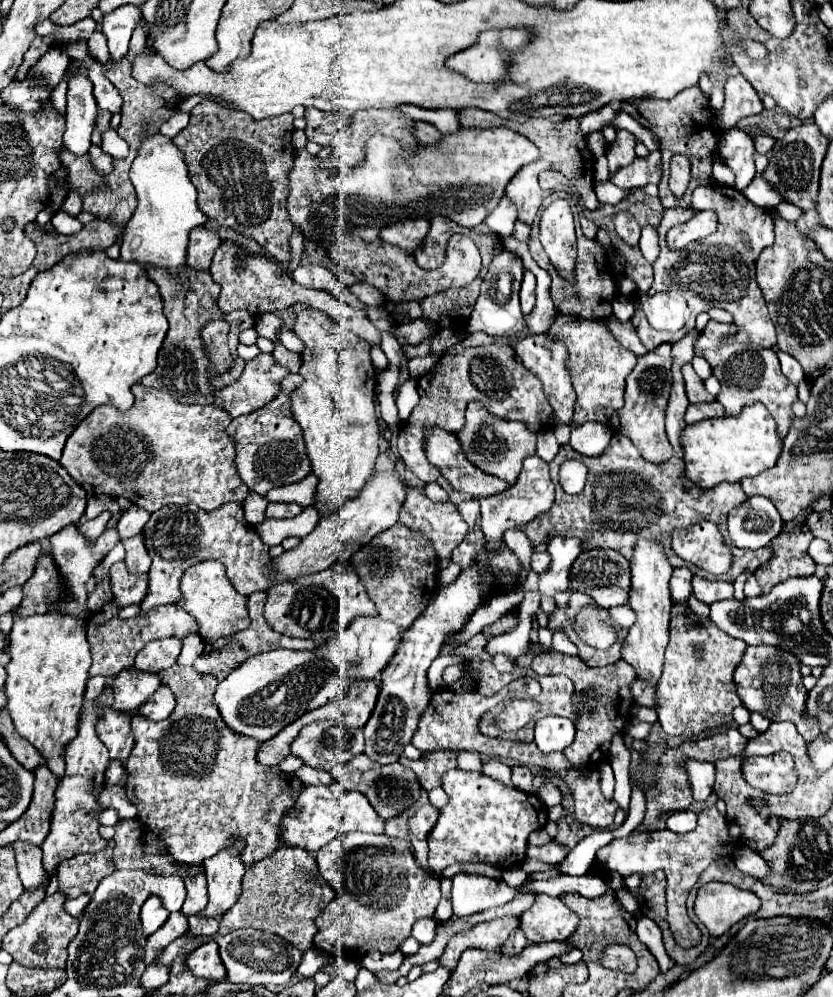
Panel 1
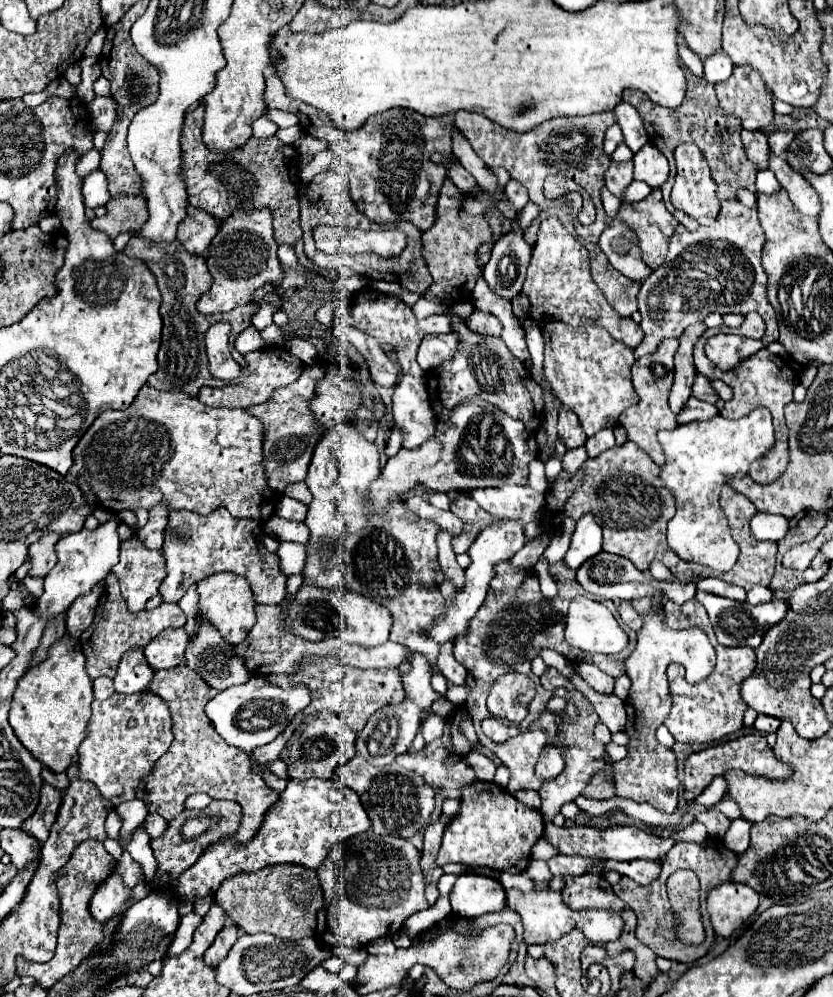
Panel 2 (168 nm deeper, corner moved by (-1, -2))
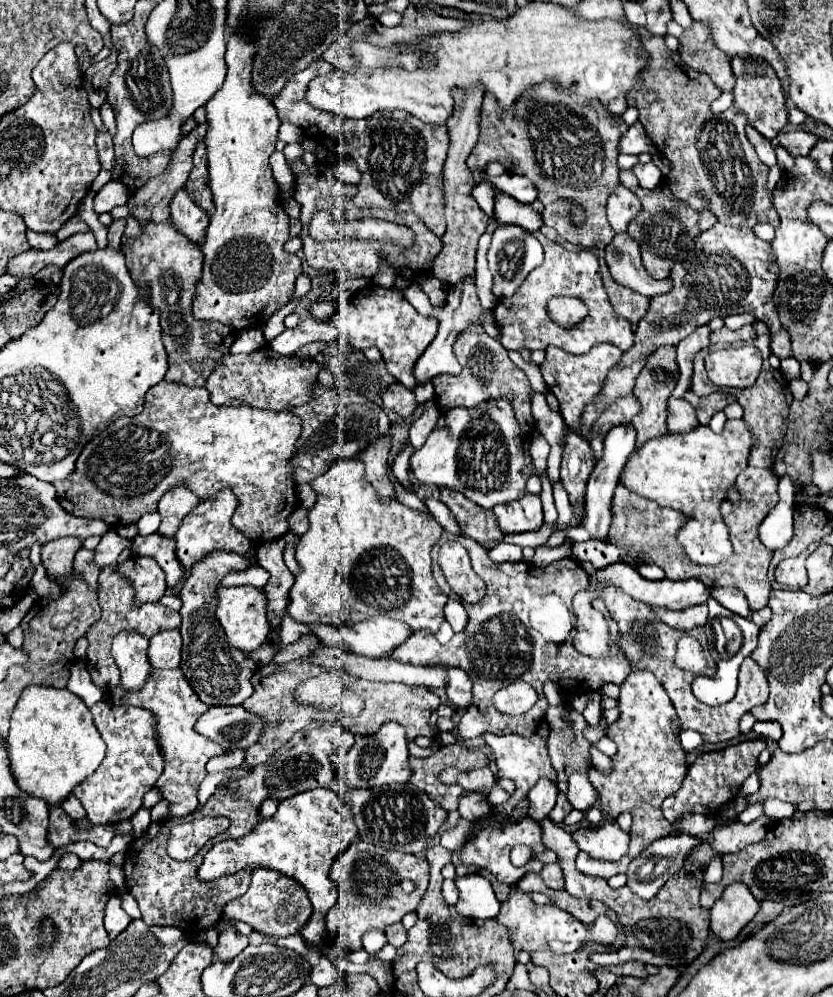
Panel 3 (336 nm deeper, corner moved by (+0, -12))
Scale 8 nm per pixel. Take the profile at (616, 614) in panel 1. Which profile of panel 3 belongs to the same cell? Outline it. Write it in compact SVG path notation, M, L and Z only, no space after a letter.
M694 605L694 607L682 609L682 611L652 609L652 613L656 615L658 621L662 621L668 627L678 629L678 631L690 631L694 627L702 627L702 625L706 625L706 617L708 617L706 605Z

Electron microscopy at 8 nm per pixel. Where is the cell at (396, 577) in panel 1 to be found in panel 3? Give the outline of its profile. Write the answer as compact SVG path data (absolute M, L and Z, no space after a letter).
M356 457L334 461L328 471L316 477L310 485L318 493L318 499L308 511L310 529L296 545L296 559L302 567L302 573L296 577L290 589L288 613L292 619L298 623L344 625L384 615L404 621L410 625L412 633L428 629L432 635L436 635L444 623L444 605L448 601L430 571L430 549L444 531L436 519L428 513L402 505L398 499L384 499L366 479L364 463Z

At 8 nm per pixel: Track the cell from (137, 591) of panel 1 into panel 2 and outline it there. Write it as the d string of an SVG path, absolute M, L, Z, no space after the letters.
M137 539L125 541L121 543L121 559L113 573L121 583L121 595L129 611L143 611L145 603L157 595L159 583L163 583L163 553L147 551Z

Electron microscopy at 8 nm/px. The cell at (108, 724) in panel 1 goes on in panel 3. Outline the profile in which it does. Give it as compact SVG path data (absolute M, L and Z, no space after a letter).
M98 701L90 711L108 749L100 767L74 789L74 795L82 801L92 823L112 825L130 819L142 807L144 793L154 787L164 771L164 755L158 743L156 717L152 711L108 701Z

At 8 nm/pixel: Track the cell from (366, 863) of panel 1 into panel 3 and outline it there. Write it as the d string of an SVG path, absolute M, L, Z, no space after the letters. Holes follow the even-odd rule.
M354 841L342 851L330 867L330 877L338 887L338 901L326 915L326 937L328 947L342 947L346 951L362 949L362 935L368 929L384 931L388 925L400 923L406 913L416 911L428 889L428 861L410 853L384 851L368 841ZM402 881L414 881L416 889L406 893Z

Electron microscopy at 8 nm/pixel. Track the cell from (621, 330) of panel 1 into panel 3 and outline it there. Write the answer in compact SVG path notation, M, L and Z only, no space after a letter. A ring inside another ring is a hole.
M540 231L532 235L544 247L544 263L526 277L514 297L496 301L494 315L498 321L498 331L502 335L502 345L514 351L518 351L520 347L546 349L548 345L556 345L568 353L578 355L588 353L594 345L612 343L620 351L628 351L634 345L634 333L630 329L630 321L618 317L606 297L596 255L590 251L568 251L560 243L546 239ZM550 297L578 297L588 307L588 315L580 323L564 327L548 315Z

